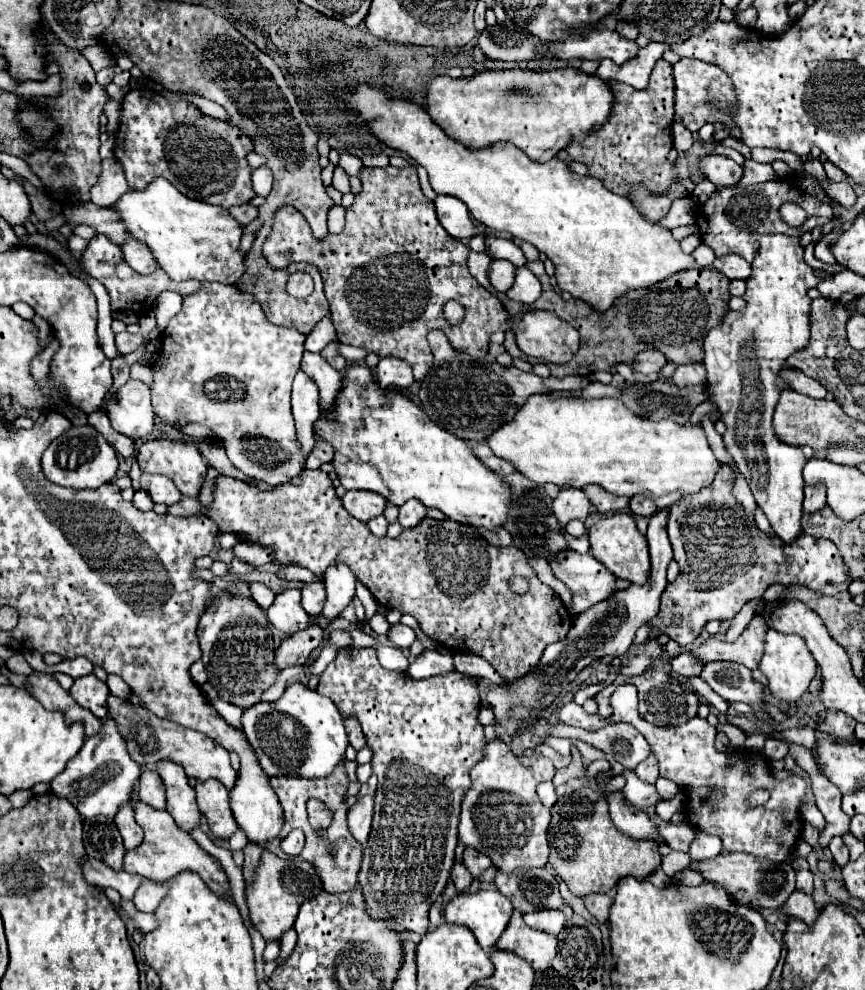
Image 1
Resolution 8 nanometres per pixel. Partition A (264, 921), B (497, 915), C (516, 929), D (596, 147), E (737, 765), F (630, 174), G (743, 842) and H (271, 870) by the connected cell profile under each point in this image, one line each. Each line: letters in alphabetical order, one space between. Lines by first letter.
A H
B
C
D F
E G

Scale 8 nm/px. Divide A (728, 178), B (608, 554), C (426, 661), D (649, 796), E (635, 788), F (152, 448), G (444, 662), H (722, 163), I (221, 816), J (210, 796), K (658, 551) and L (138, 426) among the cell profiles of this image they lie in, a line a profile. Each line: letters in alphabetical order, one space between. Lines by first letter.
A H
B
C G
D E
F
I J
K
L

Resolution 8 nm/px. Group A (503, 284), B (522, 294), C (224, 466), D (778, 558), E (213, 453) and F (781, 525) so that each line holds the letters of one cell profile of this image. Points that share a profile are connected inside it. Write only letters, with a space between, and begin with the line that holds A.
A
B
C E
D
F

